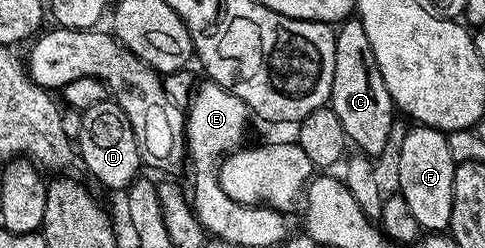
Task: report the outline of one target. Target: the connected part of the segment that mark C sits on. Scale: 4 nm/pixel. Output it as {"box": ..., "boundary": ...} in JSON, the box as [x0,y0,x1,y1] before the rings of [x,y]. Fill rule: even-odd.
{"box":[330,17,394,157],"boundary":[[[349,17],[339,24],[335,28],[336,32],[336,52],[334,53],[334,85],[332,86],[332,97],[330,100],[330,106],[334,113],[338,113],[338,121],[342,121],[342,129],[347,133],[349,140],[353,144],[357,143],[359,150],[364,155],[369,157],[377,157],[388,147],[388,138],[392,135],[392,115],[394,116],[394,104],[390,93],[386,89],[386,81],[382,81],[382,73],[378,69],[378,61],[374,61],[374,49],[370,49],[370,41],[366,37],[366,29],[362,29],[359,18]]]}

